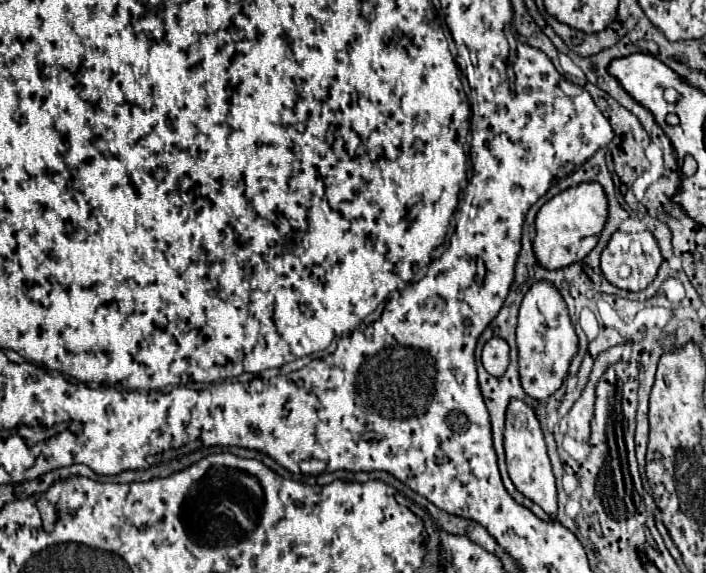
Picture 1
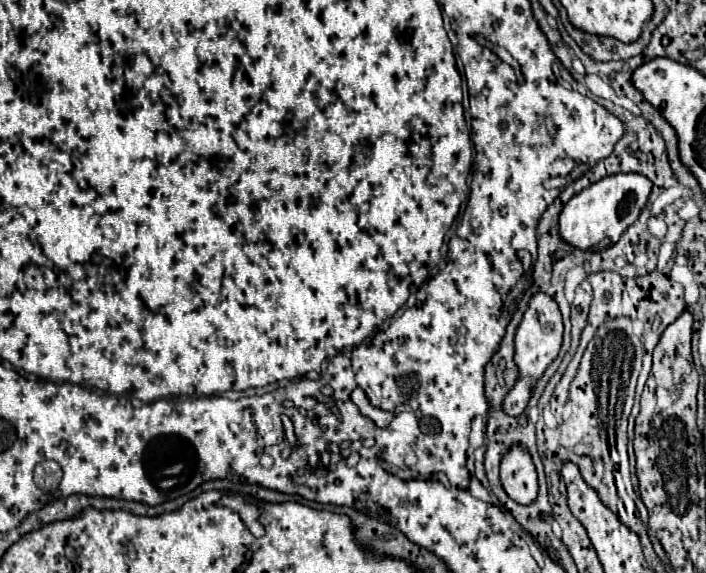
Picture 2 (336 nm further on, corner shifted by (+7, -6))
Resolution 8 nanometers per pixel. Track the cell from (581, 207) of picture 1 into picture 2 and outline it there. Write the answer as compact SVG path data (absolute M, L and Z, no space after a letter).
M614 174L606 176L600 182L592 184L590 188L582 190L574 198L570 198L560 214L560 236L580 248L580 250L592 250L596 244L608 236L612 242L618 242L618 238L626 232L630 224L634 224L642 212L642 208L648 202L652 190L652 182L644 174Z

